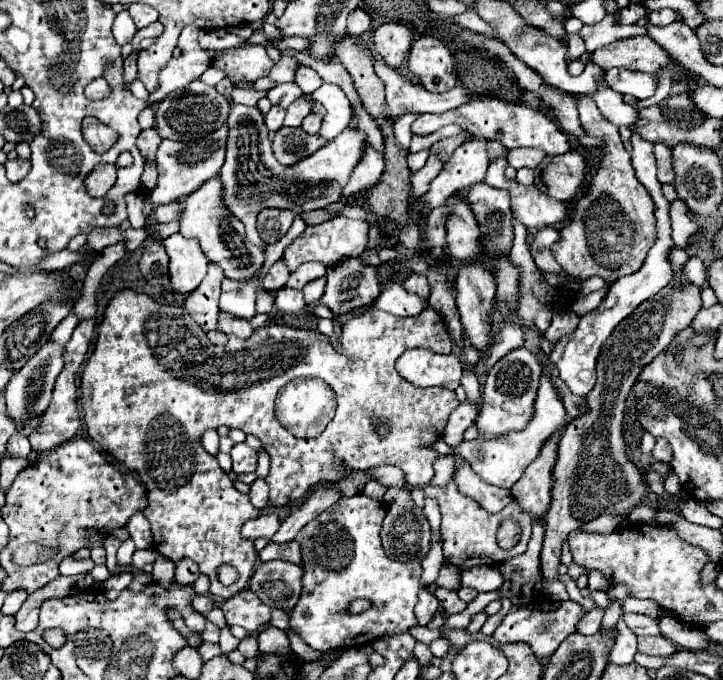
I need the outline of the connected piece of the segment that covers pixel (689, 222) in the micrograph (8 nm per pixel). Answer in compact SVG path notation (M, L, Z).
M675 199L669 205L669 217L671 217L671 227L673 227L673 241L679 249L687 249L691 245L691 237L697 235L699 225L693 219L693 213L685 205L683 199Z

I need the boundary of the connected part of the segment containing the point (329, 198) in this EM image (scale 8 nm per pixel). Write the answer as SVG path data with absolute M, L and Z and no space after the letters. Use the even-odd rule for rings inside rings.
M233 103L227 127L227 155L219 173L225 187L225 205L243 221L247 231L255 233L255 219L263 207L287 207L293 213L305 213L339 201L339 189L345 187L367 147L365 131L343 129L313 155L285 167L273 157L269 129L263 125L263 113L257 107Z

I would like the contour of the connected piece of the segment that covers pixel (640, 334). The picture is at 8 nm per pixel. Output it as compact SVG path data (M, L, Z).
M693 283L681 289L667 285L659 295L643 301L631 317L623 319L623 323L619 323L603 343L597 359L597 385L585 395L587 411L565 427L559 441L559 457L553 469L553 501L545 517L545 541L541 549L541 573L545 581L557 577L561 545L571 531L603 513L627 513L641 503L647 493L639 469L625 455L625 443L621 437L627 397L633 391L641 369L665 351L681 329L691 325L693 317L701 309L699 293L701 289Z

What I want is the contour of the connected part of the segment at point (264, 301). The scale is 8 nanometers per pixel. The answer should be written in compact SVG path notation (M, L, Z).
M259 289L257 291L257 311L259 313L269 313L273 309L273 299L275 299L275 293Z

